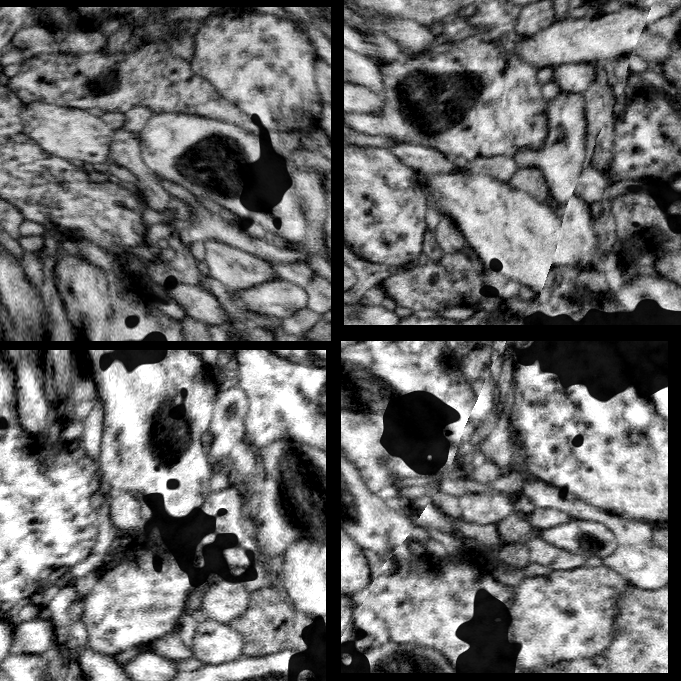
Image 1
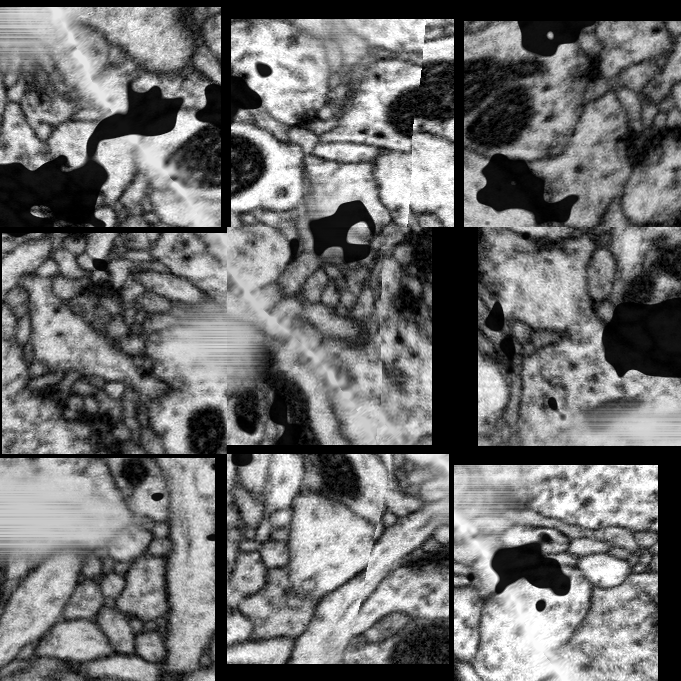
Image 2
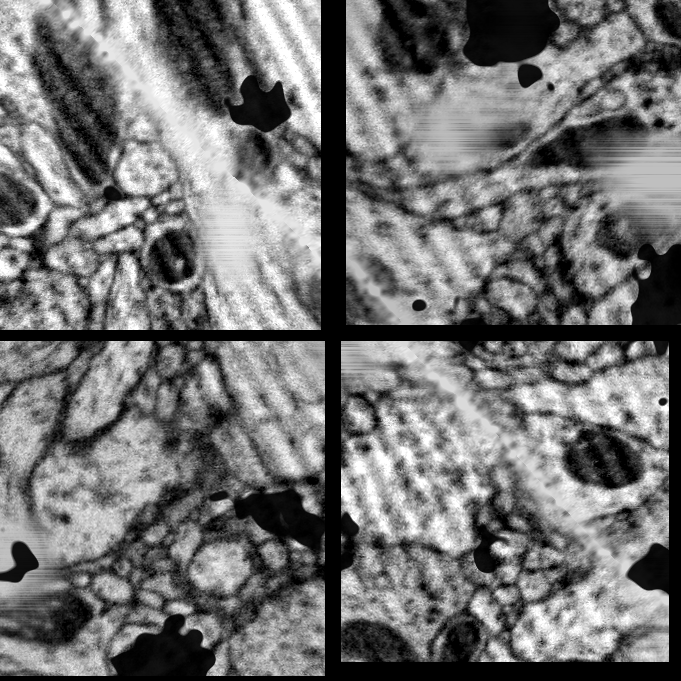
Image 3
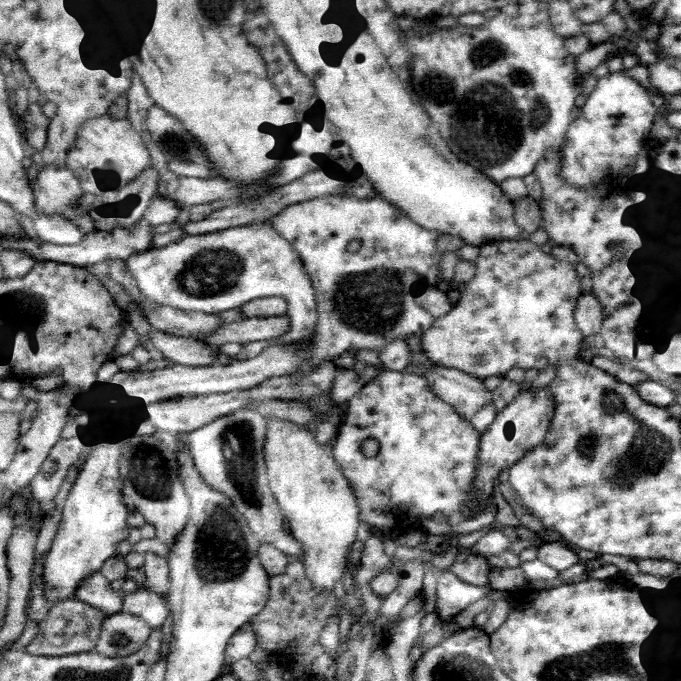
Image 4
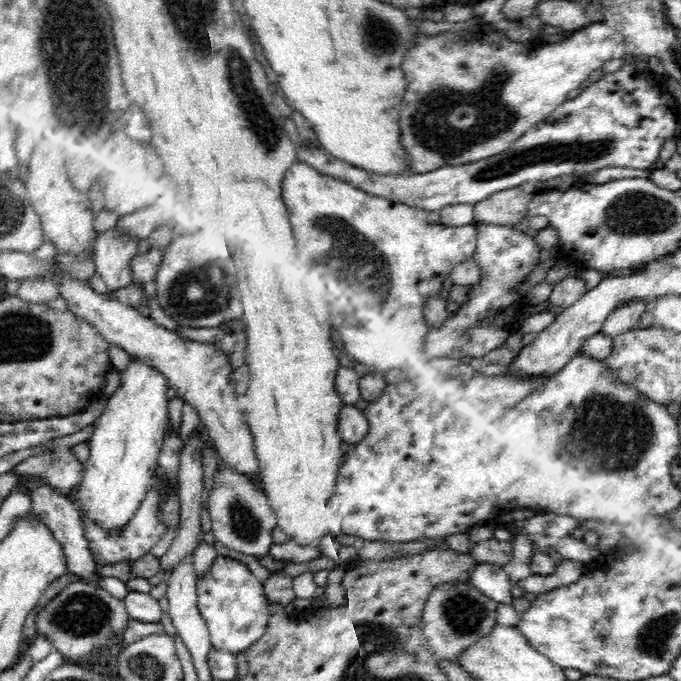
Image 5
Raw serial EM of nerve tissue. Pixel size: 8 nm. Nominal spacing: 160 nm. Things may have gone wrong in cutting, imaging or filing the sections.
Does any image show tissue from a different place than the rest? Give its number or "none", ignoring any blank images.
none

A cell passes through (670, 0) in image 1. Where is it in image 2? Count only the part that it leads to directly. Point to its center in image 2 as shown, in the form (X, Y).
(627, 40)

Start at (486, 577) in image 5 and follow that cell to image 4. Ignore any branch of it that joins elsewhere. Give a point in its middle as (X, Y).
(475, 571)

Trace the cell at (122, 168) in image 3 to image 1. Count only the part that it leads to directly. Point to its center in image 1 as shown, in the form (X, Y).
(73, 135)

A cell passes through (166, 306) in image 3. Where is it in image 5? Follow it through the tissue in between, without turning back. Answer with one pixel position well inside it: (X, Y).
(231, 336)

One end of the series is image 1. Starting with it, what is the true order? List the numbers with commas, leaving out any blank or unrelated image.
1, 2, 4, 5, 3

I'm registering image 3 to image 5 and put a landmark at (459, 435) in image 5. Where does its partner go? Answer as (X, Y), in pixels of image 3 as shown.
(457, 430)

